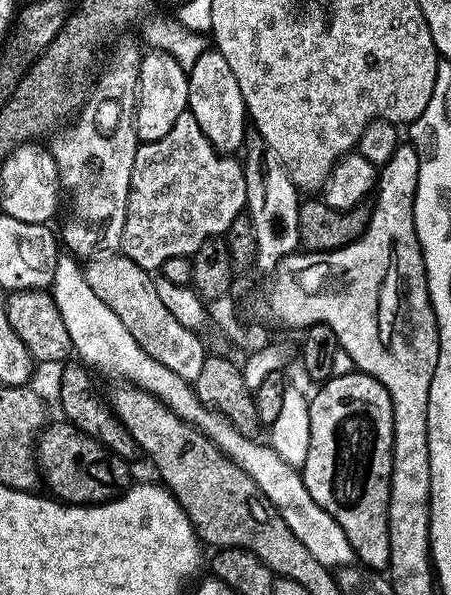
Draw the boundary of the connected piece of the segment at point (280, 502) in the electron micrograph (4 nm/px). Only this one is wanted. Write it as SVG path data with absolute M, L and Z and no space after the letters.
M60 255L55 258L54 264L50 292L62 315L62 323L66 323L66 331L70 331L70 343L75 356L93 370L101 369L112 377L121 377L121 382L145 389L147 393L166 403L166 407L170 407L174 415L203 431L231 461L238 463L238 467L242 467L242 471L246 471L246 475L254 479L259 489L282 515L283 522L305 544L318 563L331 569L351 566L356 556L350 547L350 541L337 520L329 512L323 511L311 498L303 476L286 464L271 445L259 445L259 440L240 434L223 414L200 401L189 382L183 381L181 377L158 364L153 357L146 355L142 347L138 347L138 339L130 335L130 331L126 331L126 323L122 323L122 319L118 319L118 315L114 315L114 311L110 311L110 307L106 307L106 303L102 303L98 295L94 295L90 283L86 283L84 269L77 258Z

